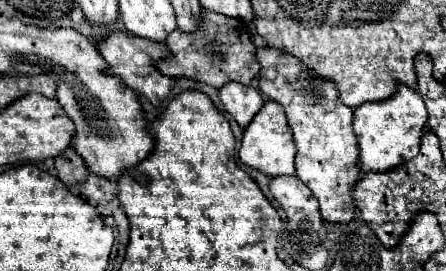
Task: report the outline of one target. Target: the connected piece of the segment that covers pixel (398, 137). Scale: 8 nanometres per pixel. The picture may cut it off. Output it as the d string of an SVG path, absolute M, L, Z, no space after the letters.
M396 84L396 92L380 102L366 102L354 108L354 134L360 148L360 168L364 172L384 172L404 160L412 160L420 146L422 128L426 126L426 106L422 96L404 84Z

